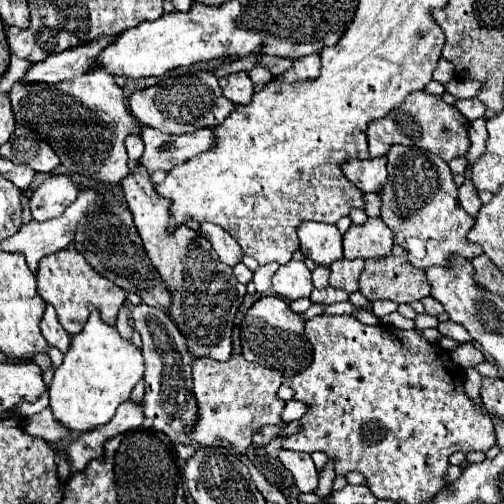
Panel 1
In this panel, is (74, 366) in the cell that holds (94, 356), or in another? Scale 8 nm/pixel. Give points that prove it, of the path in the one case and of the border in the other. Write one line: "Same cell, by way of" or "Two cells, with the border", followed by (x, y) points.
Same cell, by way of (84, 363)

